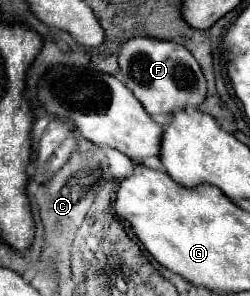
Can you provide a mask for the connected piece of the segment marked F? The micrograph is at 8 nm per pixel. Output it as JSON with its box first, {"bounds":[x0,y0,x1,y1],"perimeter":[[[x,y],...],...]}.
{"bounds":[118,37,206,117],"perimeter":[[[134,37],[122,45],[118,63],[122,75],[126,77],[126,87],[152,117],[170,117],[176,109],[200,107],[206,99],[206,79],[202,69],[192,53],[178,43]]]}

